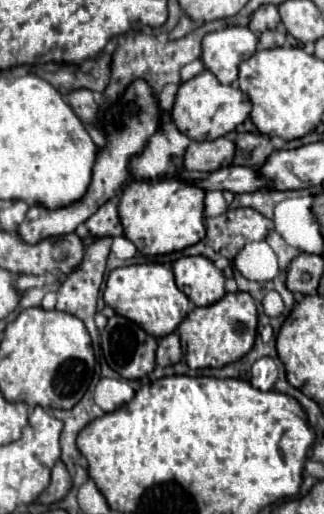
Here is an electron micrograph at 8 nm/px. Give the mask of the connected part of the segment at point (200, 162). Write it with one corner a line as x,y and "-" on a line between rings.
215,138
209,142
191,142
185,154
183,168
187,172
215,172
227,168
235,158
235,142
229,138

